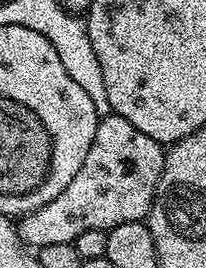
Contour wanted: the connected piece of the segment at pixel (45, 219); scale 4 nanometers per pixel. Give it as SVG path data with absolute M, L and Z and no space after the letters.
M113 114L99 119L96 138L72 182L52 202L21 217L17 225L22 239L43 248L56 242L73 244L84 230L109 230L124 222L145 221L164 170L166 152L132 122Z

